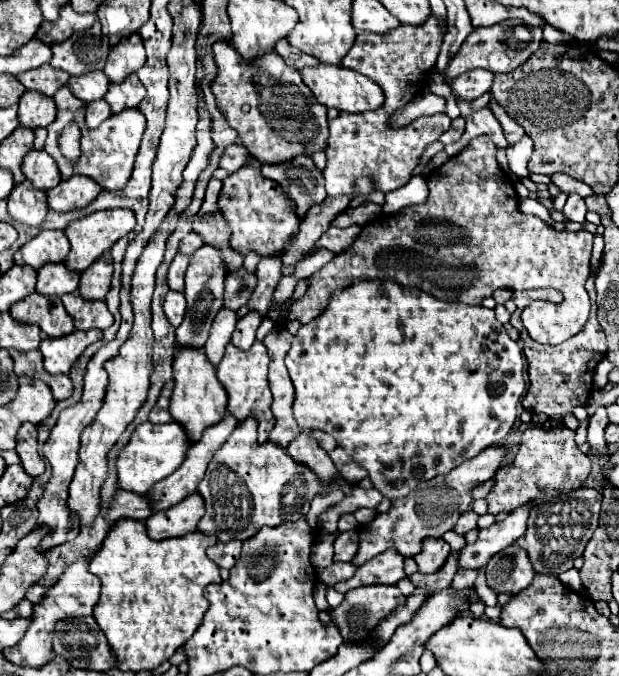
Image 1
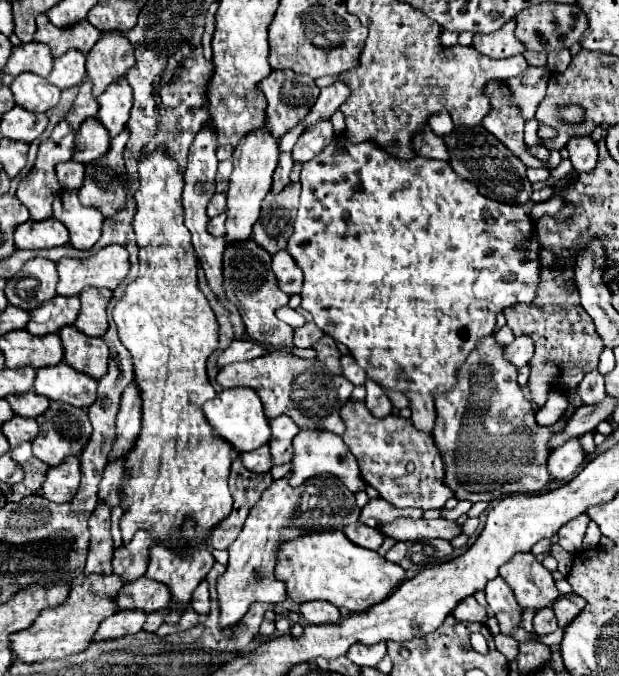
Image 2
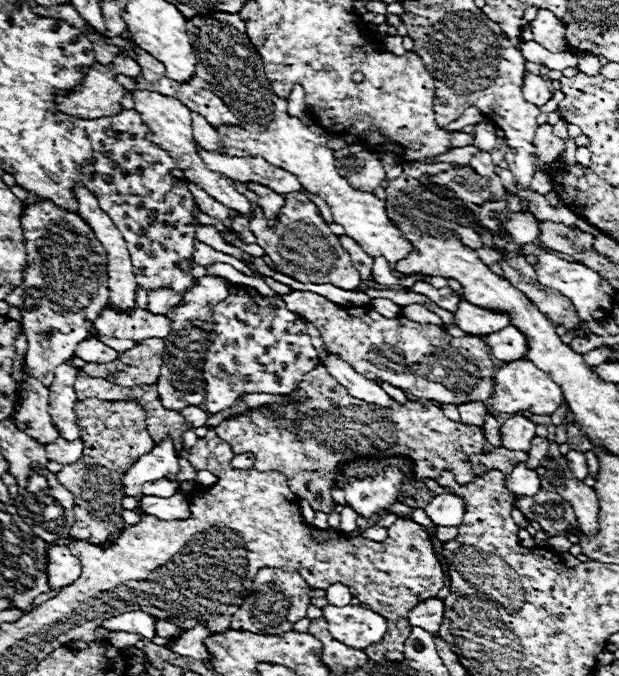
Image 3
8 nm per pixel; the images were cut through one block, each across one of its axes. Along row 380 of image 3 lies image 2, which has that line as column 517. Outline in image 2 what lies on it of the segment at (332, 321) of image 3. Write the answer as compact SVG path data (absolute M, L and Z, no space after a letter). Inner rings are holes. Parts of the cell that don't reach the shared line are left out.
M486 336L478 342L478 348L468 356L466 364L458 372L458 384L454 390L444 396L434 396L436 400L436 426L434 426L434 444L444 460L444 484L452 488L456 500L474 502L492 502L508 494L534 494L550 482L546 468L548 462L548 440L554 432L560 432L566 426L566 420L576 408L568 408L562 420L554 426L538 426L534 420L532 404L526 400L522 388L516 382L516 368L504 360L504 348L500 348L494 336Z

